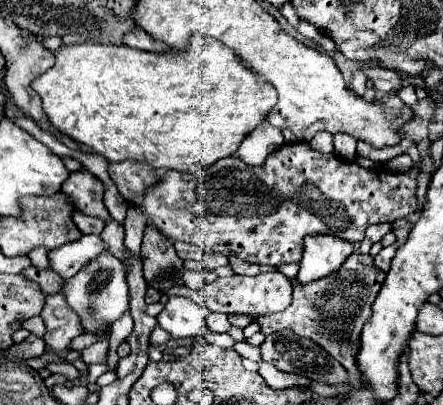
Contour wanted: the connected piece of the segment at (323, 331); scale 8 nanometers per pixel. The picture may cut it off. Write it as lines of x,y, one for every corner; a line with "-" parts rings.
354,250
348,260
336,270
334,274
328,274
320,280
300,284
296,278
292,280
292,302
286,310
278,314
266,314
258,316
256,322
260,326
262,334
274,334
278,330
292,330
302,338
312,340
314,344
322,346
330,356
334,356
352,376
360,378
360,370
356,364
356,354
360,350
360,332
368,316
372,314
372,304
376,294
380,292
380,286
384,282
384,272
374,264
374,258
370,254
362,254
360,250

